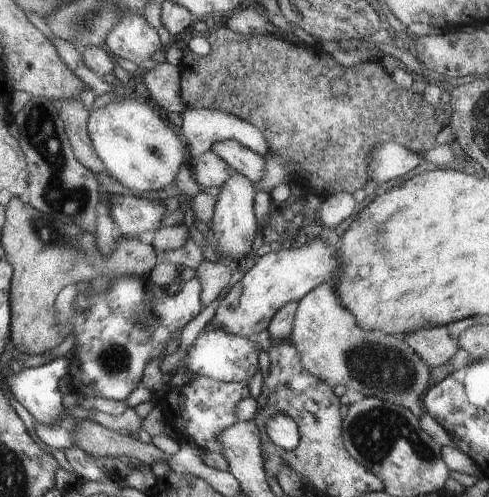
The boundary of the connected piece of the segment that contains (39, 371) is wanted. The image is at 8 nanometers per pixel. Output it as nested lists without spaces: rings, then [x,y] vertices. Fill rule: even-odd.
[[[56,357],[45,365],[25,368],[20,373],[5,376],[2,386],[8,388],[14,398],[32,414],[35,422],[53,427],[61,422],[65,412],[64,405],[62,405],[64,398],[60,390],[59,380],[69,372],[69,359],[68,357]]]

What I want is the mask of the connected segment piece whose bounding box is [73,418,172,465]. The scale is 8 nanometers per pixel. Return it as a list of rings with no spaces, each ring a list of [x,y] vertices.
[[[90,418],[77,420],[79,424],[73,433],[76,447],[80,447],[86,454],[96,458],[104,456],[117,456],[123,454],[131,459],[137,459],[142,463],[151,465],[157,460],[172,458],[171,454],[165,453],[161,448],[152,443],[145,443],[138,436],[124,431],[113,431]]]

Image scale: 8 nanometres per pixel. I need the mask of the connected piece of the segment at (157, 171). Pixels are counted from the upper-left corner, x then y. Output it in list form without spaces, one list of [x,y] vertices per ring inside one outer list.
[[[129,91],[122,95],[118,101],[113,101],[102,108],[89,112],[87,127],[92,139],[95,153],[105,164],[110,177],[114,177],[122,186],[136,190],[136,192],[146,192],[160,190],[167,187],[175,178],[182,163],[189,164],[189,148],[184,137],[177,128],[174,128],[165,113],[155,111],[145,103],[146,96],[140,91]]]

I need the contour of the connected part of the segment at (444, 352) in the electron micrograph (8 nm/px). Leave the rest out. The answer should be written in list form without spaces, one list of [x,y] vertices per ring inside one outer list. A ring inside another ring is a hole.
[[[444,325],[415,330],[413,333],[401,336],[401,338],[431,368],[450,363],[460,348],[457,340],[450,336],[449,330]]]

